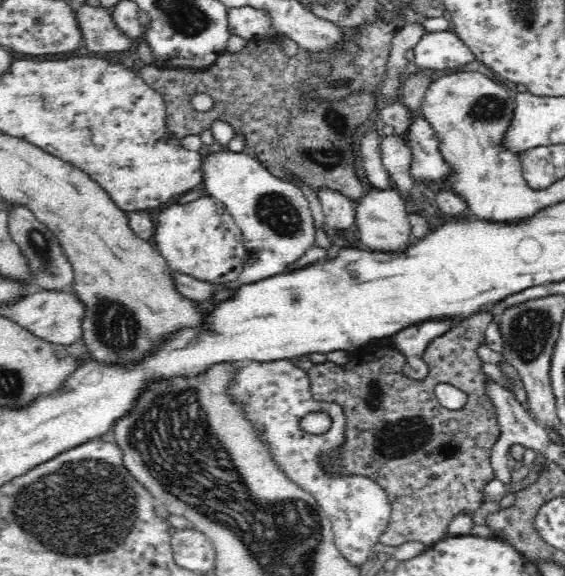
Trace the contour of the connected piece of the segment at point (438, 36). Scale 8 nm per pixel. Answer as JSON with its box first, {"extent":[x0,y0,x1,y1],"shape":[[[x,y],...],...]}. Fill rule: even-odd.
{"extent":[414,28,477,72],"shape":[[[452,28],[425,33],[414,50],[415,64],[421,70],[437,72],[477,63],[477,58]]]}

